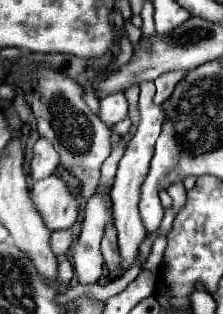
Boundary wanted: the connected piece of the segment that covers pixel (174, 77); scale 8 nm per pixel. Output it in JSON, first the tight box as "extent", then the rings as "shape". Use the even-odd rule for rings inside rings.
{"extent":[154,71,186,105],"shape":[[[170,71],[170,73],[164,73],[162,77],[158,77],[158,79],[154,81],[154,83],[156,83],[156,97],[154,97],[154,101],[156,101],[158,105],[162,105],[162,103],[172,95],[176,83],[178,83],[184,75],[186,75],[186,73],[182,73],[182,71]]]}

